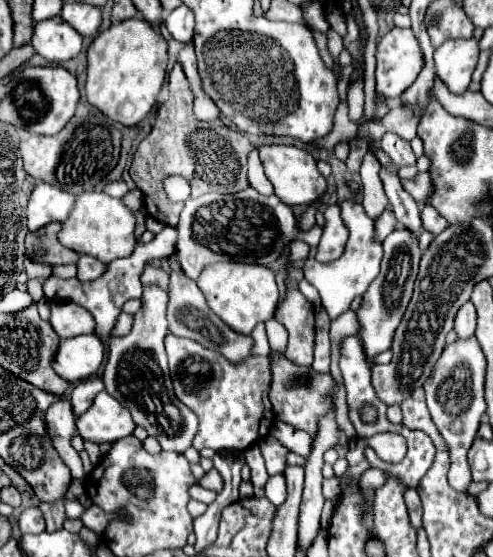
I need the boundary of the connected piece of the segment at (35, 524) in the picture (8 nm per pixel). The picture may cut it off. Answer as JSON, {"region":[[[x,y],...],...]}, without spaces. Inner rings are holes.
{"region":[[[30,507],[20,515],[20,531],[26,533],[42,533],[44,531],[44,517],[38,507]]]}

